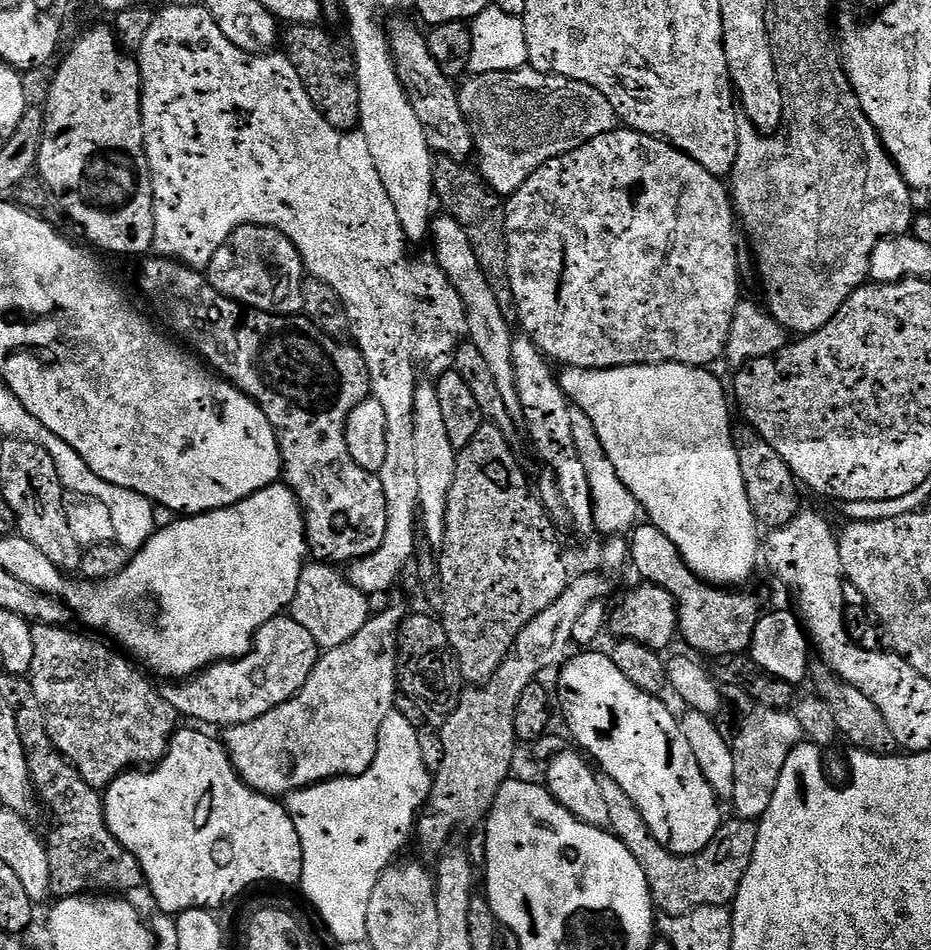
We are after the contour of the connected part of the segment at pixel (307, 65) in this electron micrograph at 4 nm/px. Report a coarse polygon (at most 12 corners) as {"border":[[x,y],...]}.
{"border":[[293,24],[282,48],[339,132],[360,122],[352,49],[324,26]]}

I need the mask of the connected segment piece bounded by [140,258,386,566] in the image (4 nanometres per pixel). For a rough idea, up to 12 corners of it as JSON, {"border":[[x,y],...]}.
{"border":[[148,259],[175,335],[266,414],[311,559],[386,538],[350,454],[366,358],[307,315],[248,308]]}

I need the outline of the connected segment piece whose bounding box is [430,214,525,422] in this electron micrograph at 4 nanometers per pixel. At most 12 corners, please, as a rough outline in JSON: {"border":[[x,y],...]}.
{"border":[[432,221],[436,263],[466,306],[467,339],[489,363],[513,421],[525,419],[514,328],[502,316],[470,238]]}

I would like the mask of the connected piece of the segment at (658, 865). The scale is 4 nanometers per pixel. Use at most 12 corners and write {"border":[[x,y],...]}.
{"border":[[598,775],[608,828],[646,874],[665,917],[731,905],[757,825],[725,819],[701,852],[676,856],[630,794]]}

